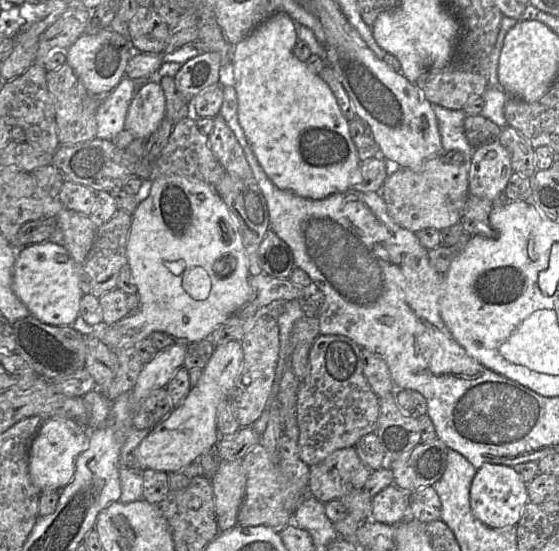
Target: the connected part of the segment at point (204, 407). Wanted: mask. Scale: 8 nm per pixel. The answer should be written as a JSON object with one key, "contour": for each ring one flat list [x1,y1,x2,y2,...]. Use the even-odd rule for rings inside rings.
{"contour":[[229,341,214,348,202,370,198,383,193,386,184,402,170,414,136,448,136,457,142,470,152,469,168,474,179,471,193,462,213,445,218,444,216,414,219,402,230,399,243,368,243,349,240,341]]}

